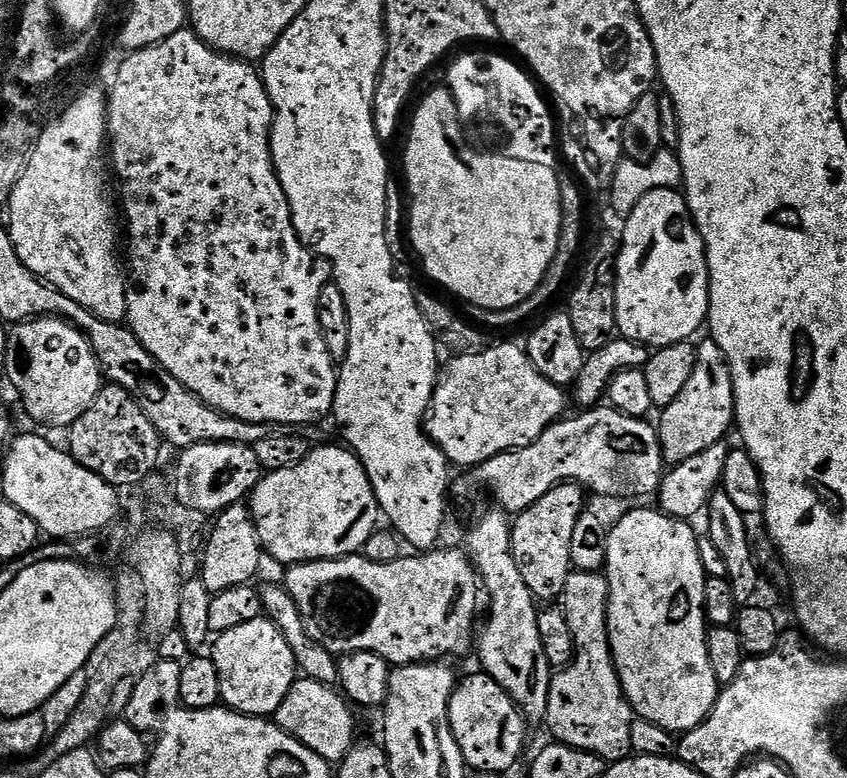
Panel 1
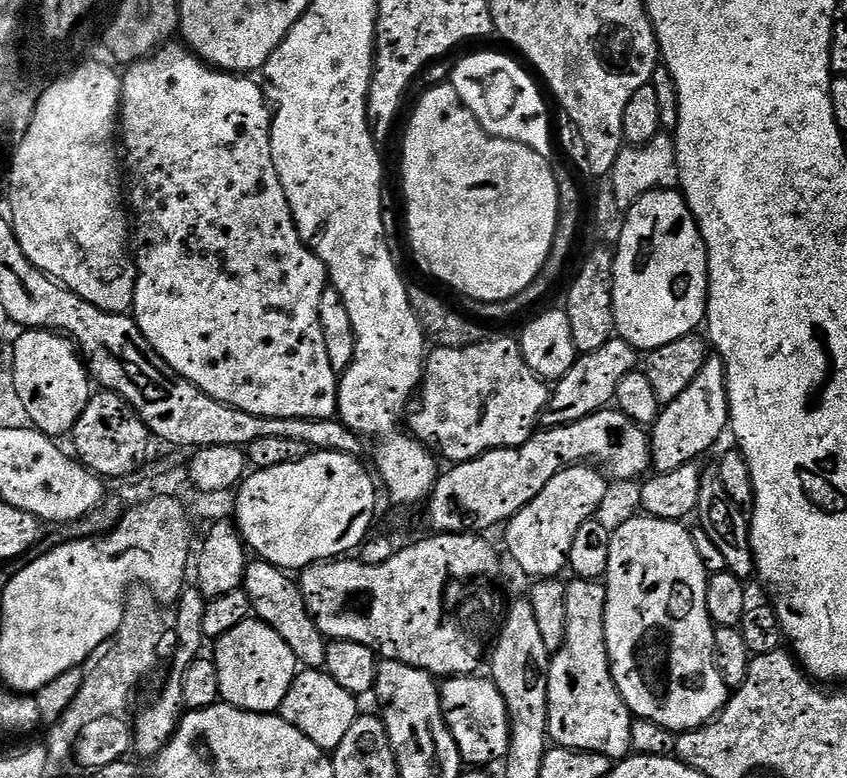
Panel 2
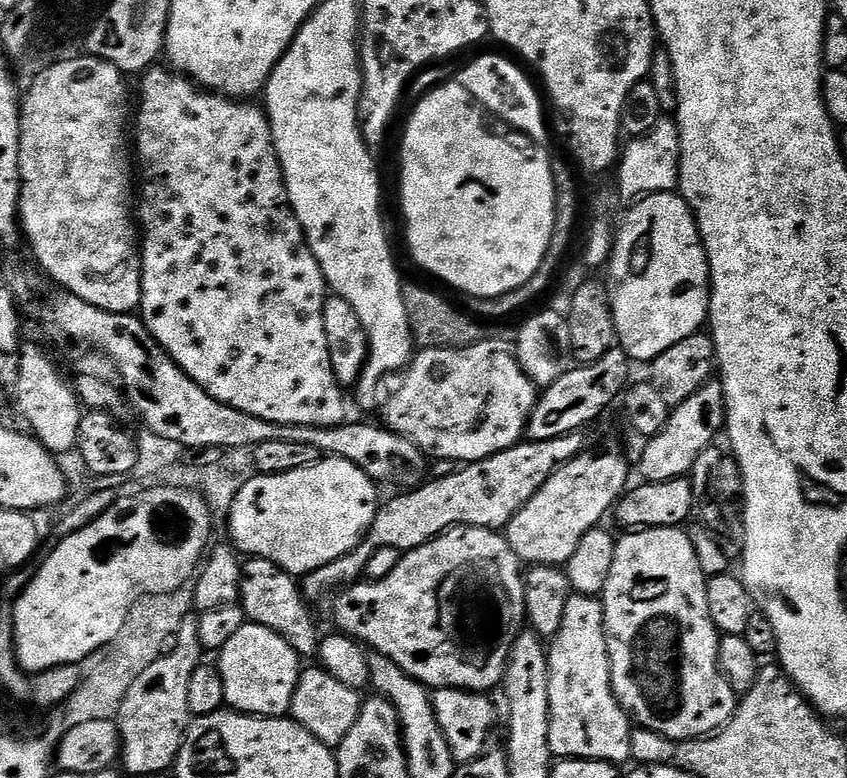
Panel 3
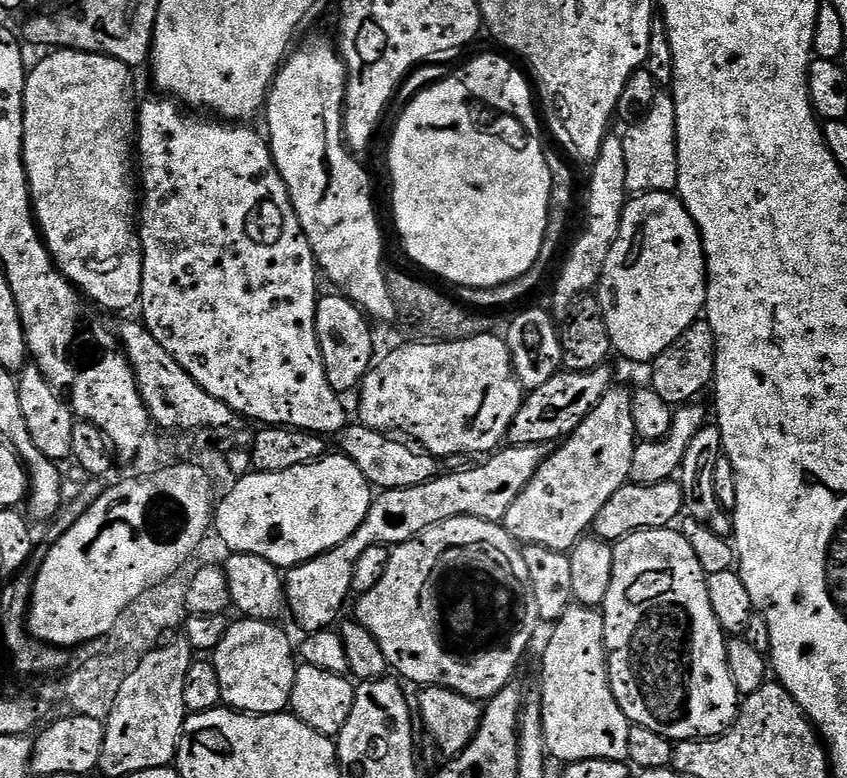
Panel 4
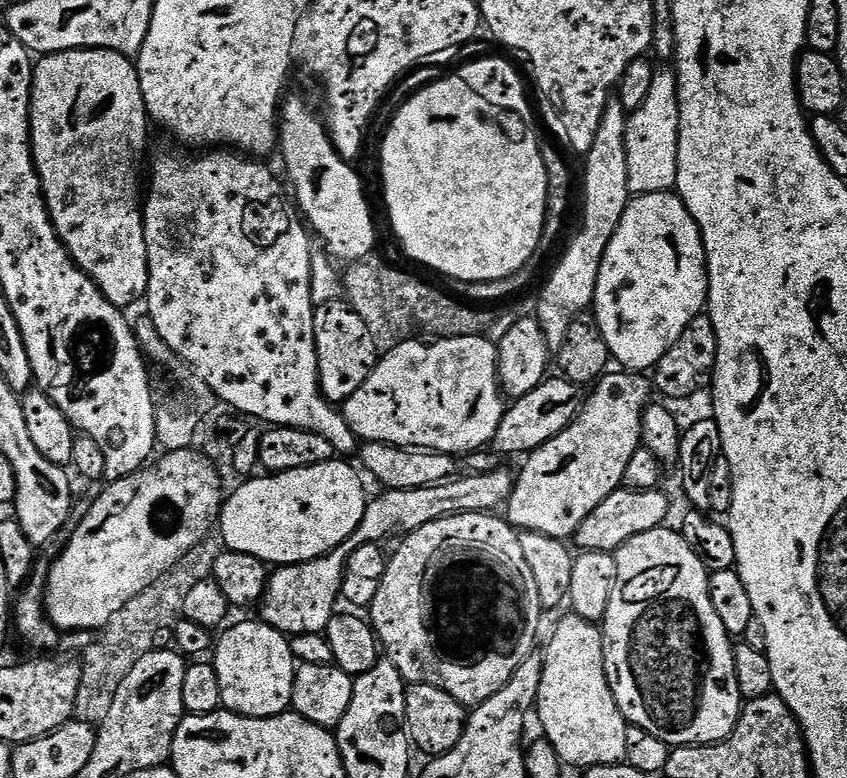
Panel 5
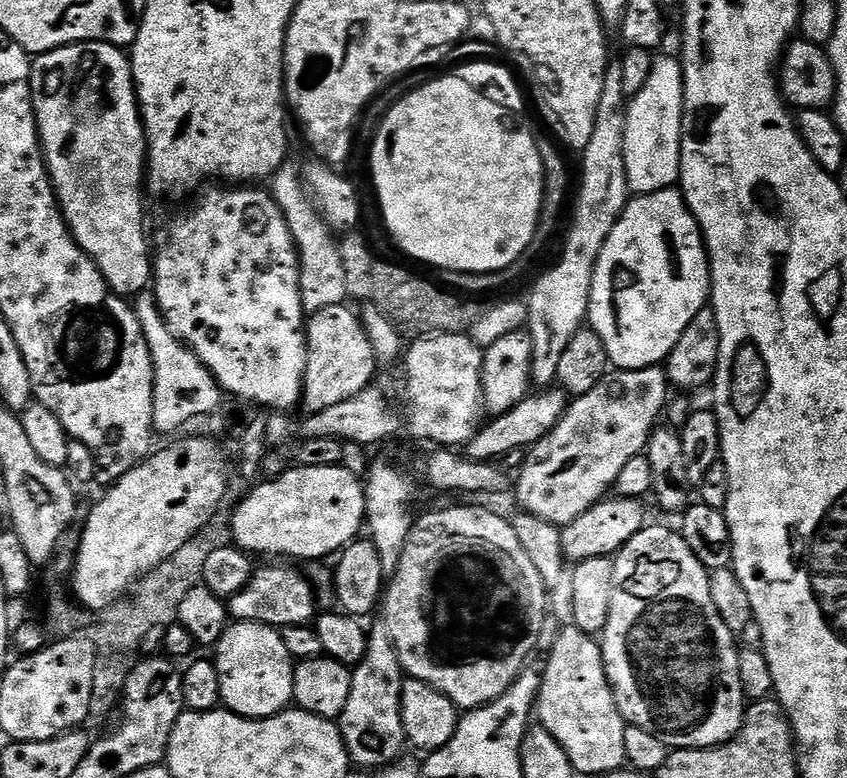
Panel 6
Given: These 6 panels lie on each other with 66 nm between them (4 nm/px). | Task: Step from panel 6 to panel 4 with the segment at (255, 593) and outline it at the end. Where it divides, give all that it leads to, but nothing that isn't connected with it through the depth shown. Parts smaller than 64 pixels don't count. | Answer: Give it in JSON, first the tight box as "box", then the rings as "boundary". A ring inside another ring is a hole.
{"box":[284,444,546,633],"boundary":[[[542,444],[504,446],[491,453],[485,459],[488,461],[477,468],[468,468],[465,472],[445,471],[422,486],[383,489],[373,499],[362,526],[358,526],[358,530],[354,530],[346,542],[287,569],[284,576],[284,599],[287,611],[292,611],[301,633],[331,629],[341,619],[344,599],[353,595],[354,566],[358,566],[358,558],[362,558],[362,553],[370,550],[370,546],[404,544],[430,526],[459,516],[503,521],[506,510],[510,510],[518,494],[526,490],[545,455],[546,448]]]}

